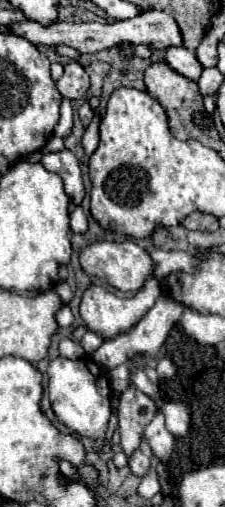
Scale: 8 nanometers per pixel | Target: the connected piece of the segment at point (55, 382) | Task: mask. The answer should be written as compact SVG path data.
M58 356L48 366L48 390L52 410L60 424L64 424L70 432L82 438L104 440L108 432L108 420L112 414L110 408L110 382L102 368L98 368L92 360L68 360Z

